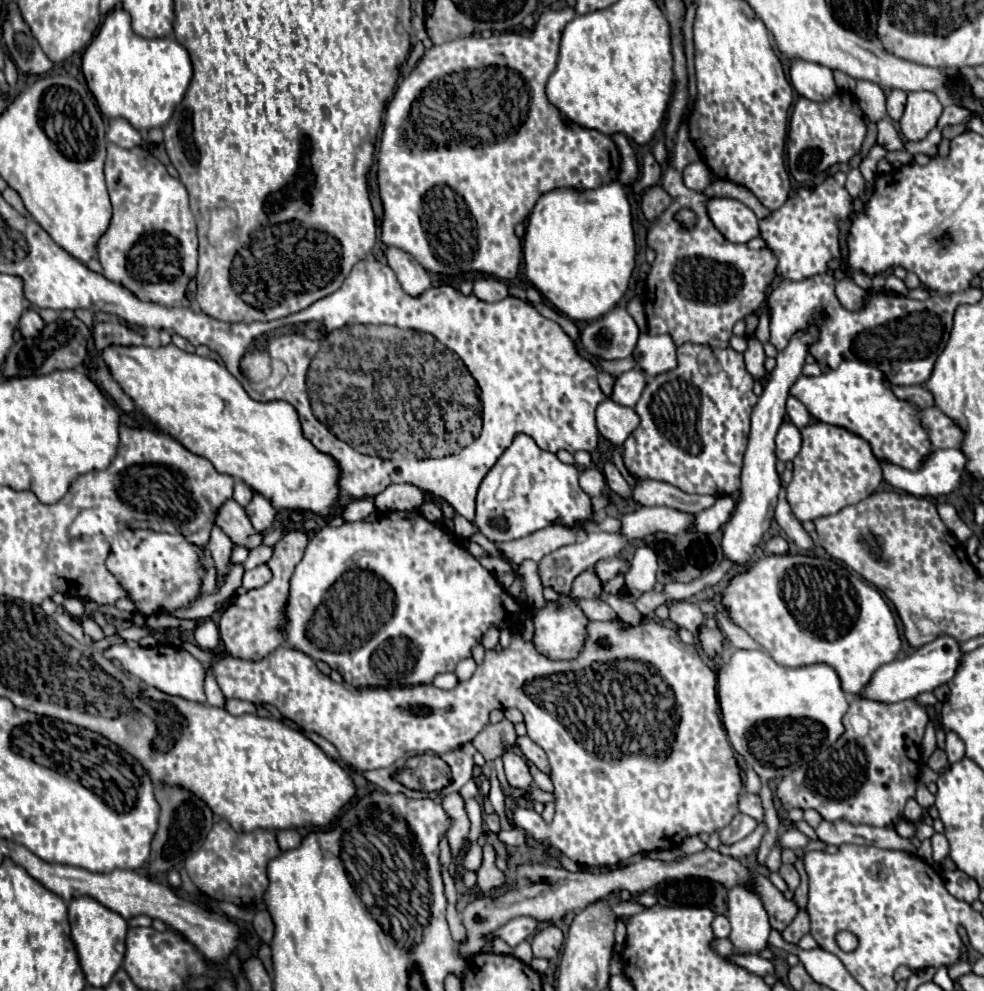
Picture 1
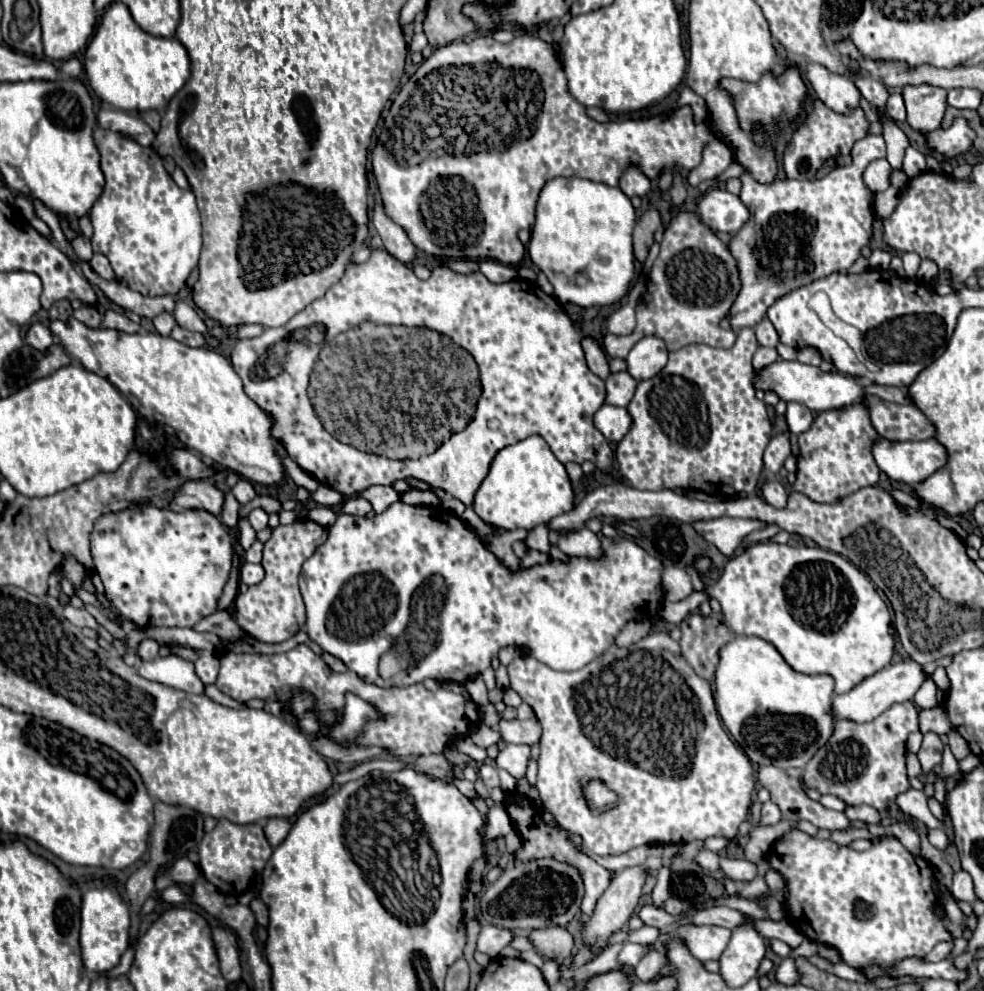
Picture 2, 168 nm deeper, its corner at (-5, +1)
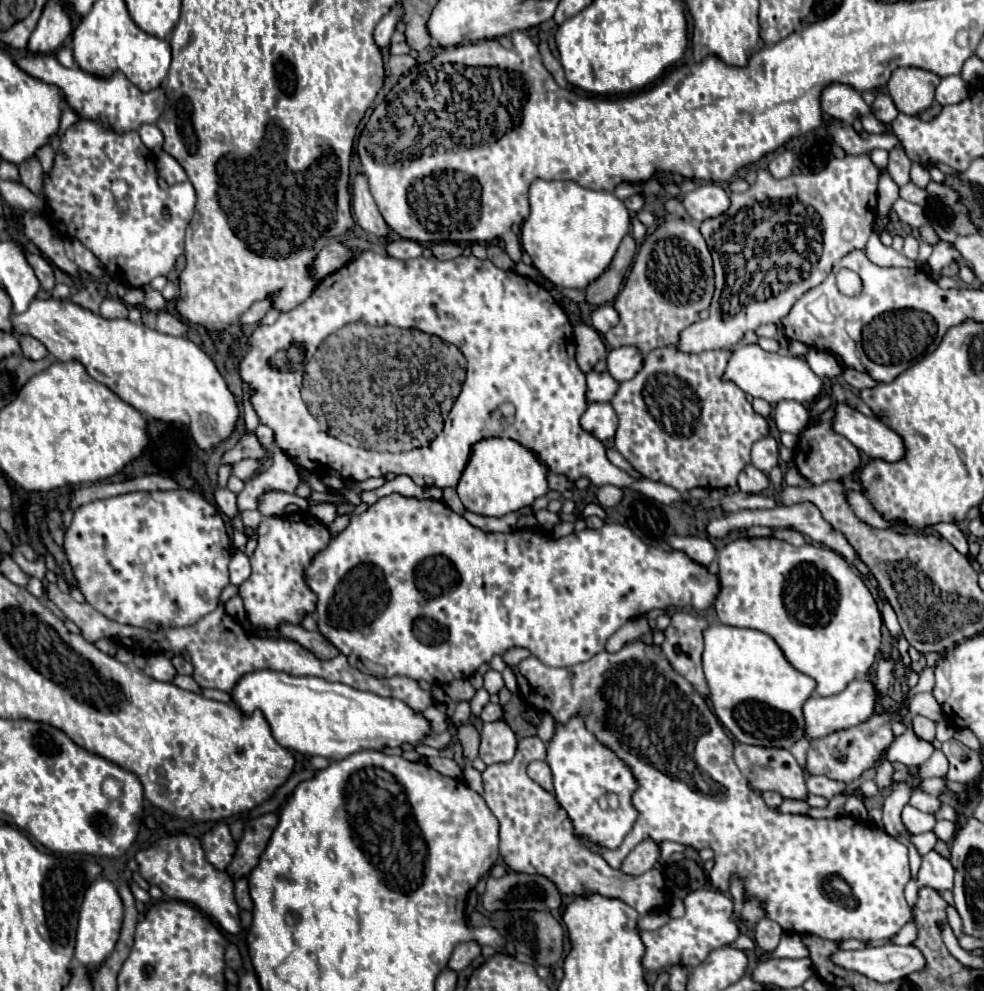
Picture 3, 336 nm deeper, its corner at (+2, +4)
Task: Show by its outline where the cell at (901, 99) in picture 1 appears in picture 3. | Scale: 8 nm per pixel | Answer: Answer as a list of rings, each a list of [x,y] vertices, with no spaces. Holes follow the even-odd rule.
[[[878,94],[874,104],[872,104],[872,110],[874,110],[876,118],[882,120],[884,124],[890,124],[898,116],[898,110],[896,110],[896,106],[888,94]]]

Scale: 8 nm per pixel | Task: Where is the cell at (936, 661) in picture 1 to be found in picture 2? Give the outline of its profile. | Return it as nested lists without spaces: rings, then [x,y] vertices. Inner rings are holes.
[[[903,659],[897,665],[889,665],[881,671],[877,671],[875,675],[871,675],[869,679],[863,679],[857,687],[853,687],[851,691],[843,693],[843,695],[835,695],[833,703],[831,703],[831,711],[833,711],[833,719],[849,719],[855,723],[867,723],[873,721],[877,715],[881,715],[883,711],[887,711],[893,703],[903,703],[903,701],[911,701],[915,691],[921,687],[921,683],[925,681],[925,673],[923,669],[913,661],[913,659]]]

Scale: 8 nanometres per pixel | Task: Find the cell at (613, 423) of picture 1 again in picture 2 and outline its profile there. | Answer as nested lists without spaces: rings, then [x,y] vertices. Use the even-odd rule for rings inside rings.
[[[601,405],[593,421],[595,421],[595,427],[605,435],[607,441],[621,441],[623,435],[631,427],[631,417],[627,409],[613,407],[613,405]]]

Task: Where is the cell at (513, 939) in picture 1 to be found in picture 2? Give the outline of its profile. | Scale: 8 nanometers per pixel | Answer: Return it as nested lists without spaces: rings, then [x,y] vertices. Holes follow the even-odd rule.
[[[483,925],[479,939],[477,939],[477,951],[487,953],[489,957],[497,957],[503,947],[509,945],[513,939],[513,933],[507,929],[499,929],[495,925]]]

